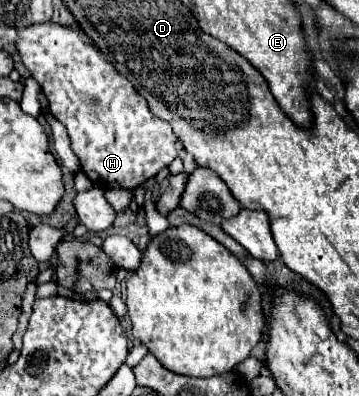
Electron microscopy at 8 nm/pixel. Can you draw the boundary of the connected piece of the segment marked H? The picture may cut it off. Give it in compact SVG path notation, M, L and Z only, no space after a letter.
M38 23L32 27L26 27L22 33L18 33L16 41L18 53L22 57L22 63L30 71L30 75L40 83L50 113L68 129L72 149L80 159L82 171L90 177L92 183L100 181L98 187L102 189L136 189L148 179L152 179L160 169L168 167L176 157L176 135L172 127L158 119L146 99L136 93L134 85L126 77L122 77L110 61L102 57L102 53L84 39L84 35L76 29L68 29L56 23Z

